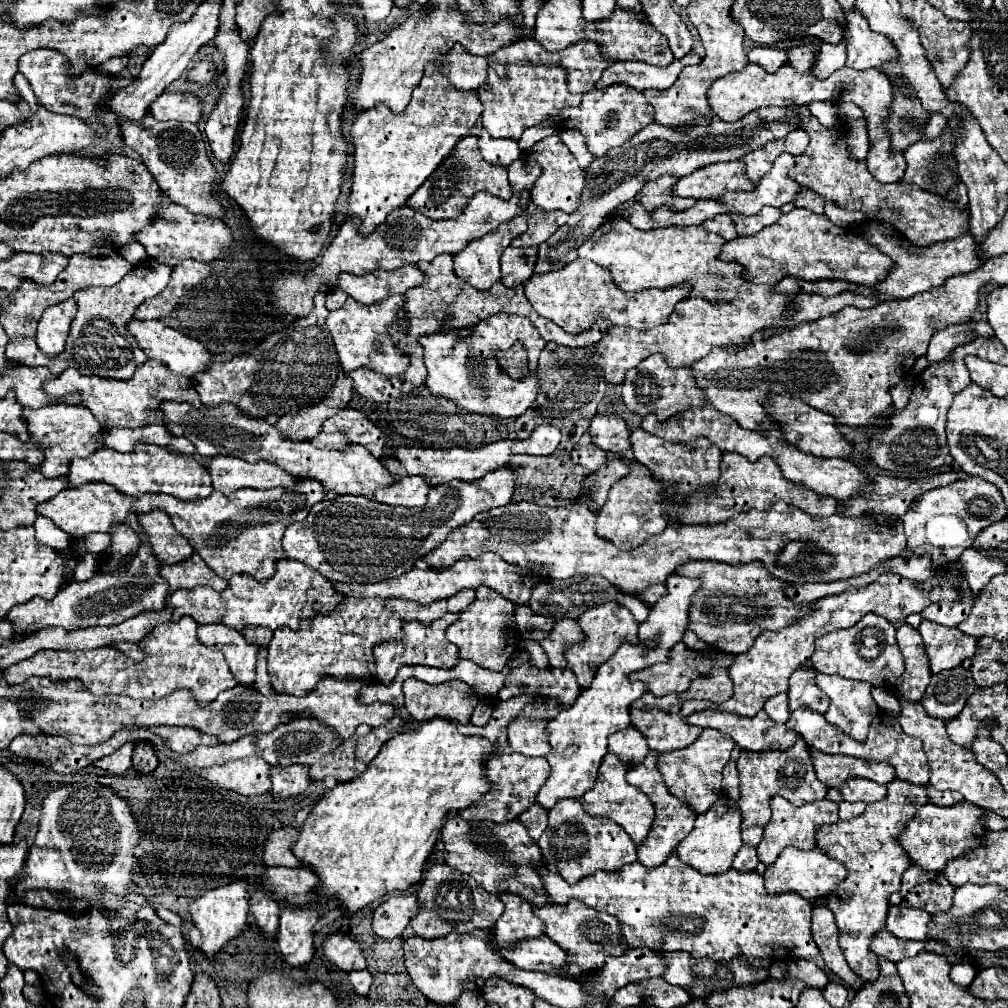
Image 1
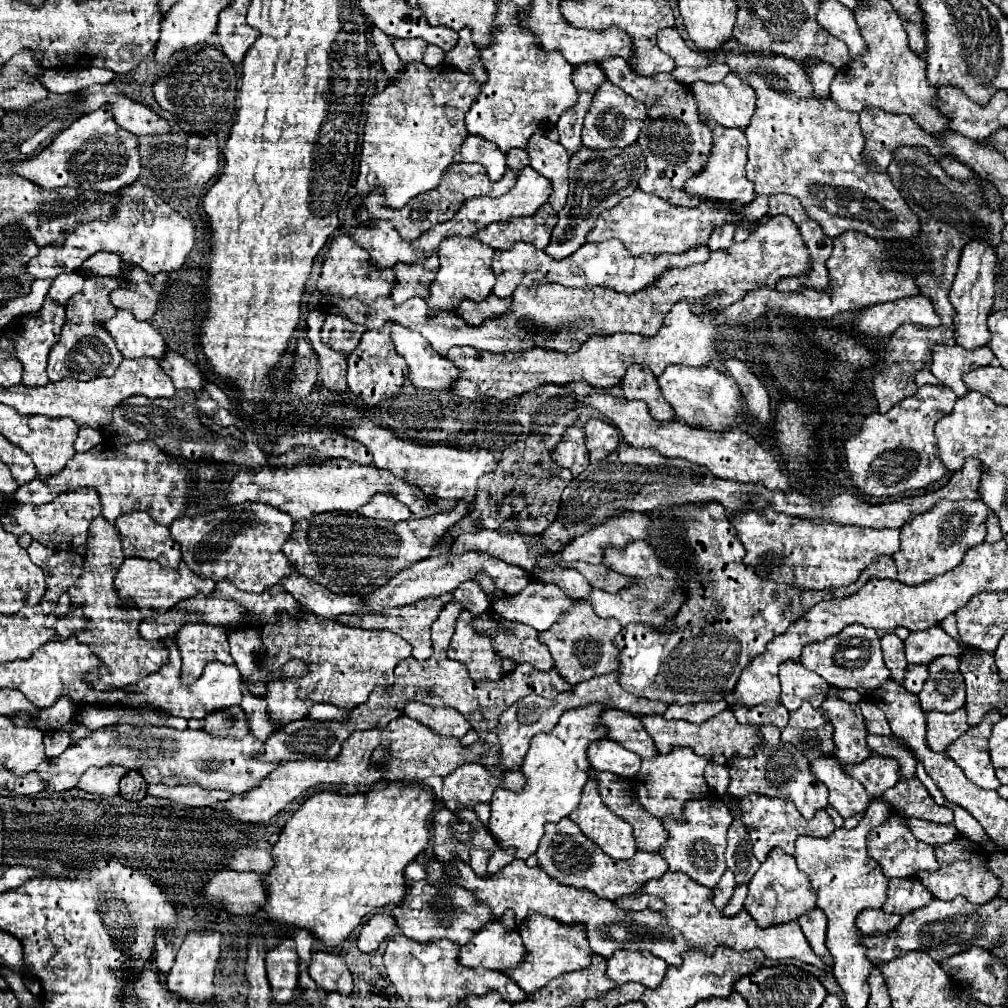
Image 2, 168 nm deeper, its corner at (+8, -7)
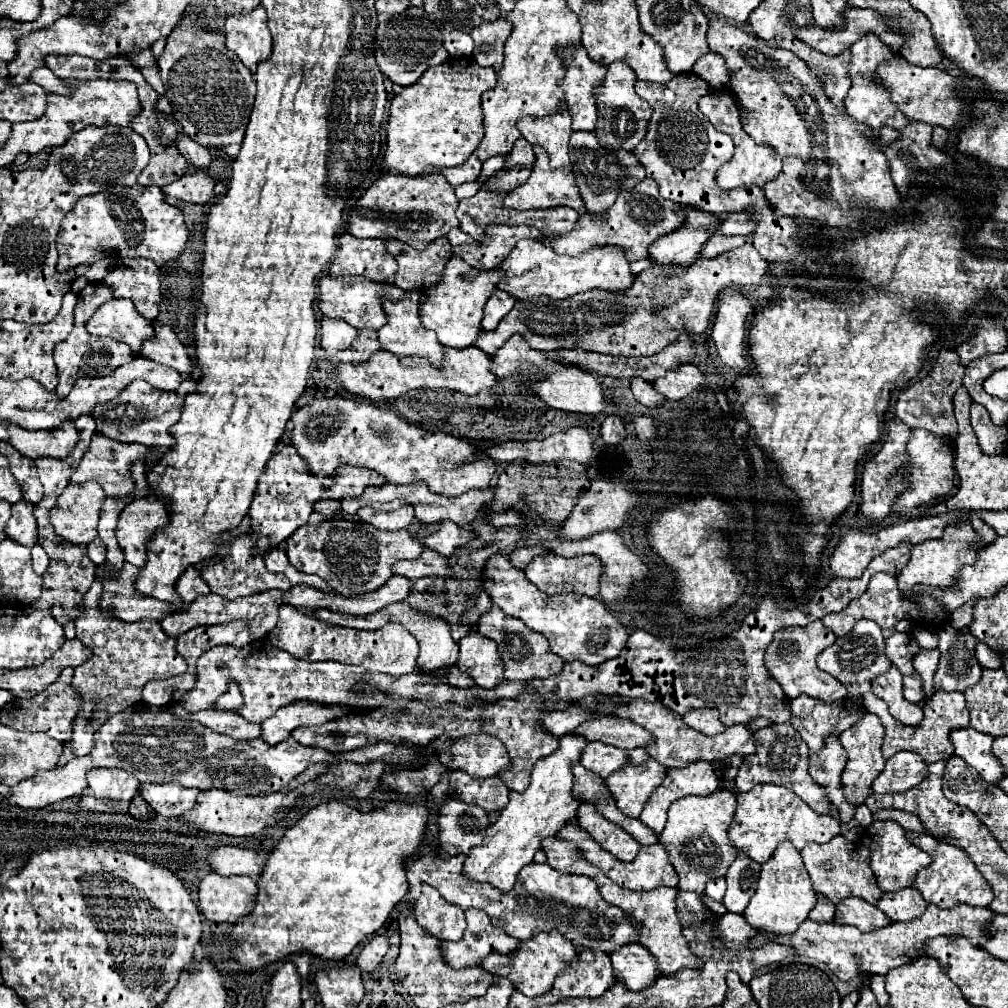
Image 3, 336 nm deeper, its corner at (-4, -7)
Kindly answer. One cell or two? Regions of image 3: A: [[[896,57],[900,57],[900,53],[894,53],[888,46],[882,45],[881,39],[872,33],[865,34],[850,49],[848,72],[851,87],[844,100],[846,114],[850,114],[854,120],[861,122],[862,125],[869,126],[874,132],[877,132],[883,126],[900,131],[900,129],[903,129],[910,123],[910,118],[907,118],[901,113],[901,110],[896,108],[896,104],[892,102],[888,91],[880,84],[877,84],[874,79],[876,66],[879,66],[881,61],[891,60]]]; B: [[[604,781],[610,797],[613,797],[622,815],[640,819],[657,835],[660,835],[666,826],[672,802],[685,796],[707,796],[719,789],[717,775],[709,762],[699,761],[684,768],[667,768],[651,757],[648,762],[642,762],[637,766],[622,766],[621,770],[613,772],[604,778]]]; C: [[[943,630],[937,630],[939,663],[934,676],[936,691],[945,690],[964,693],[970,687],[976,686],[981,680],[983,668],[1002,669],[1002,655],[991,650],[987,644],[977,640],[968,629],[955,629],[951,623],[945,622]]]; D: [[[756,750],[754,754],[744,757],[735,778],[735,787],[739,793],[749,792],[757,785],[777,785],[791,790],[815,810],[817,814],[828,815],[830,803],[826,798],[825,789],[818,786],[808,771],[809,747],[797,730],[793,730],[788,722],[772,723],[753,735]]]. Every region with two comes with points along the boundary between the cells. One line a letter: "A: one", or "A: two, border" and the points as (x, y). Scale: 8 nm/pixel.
A: one
B: two, border (670, 768), (665, 773), (661, 783), (646, 800), (640, 811), (640, 818)
C: two, border (980, 641), (975, 646), (974, 654), (982, 668)
D: one

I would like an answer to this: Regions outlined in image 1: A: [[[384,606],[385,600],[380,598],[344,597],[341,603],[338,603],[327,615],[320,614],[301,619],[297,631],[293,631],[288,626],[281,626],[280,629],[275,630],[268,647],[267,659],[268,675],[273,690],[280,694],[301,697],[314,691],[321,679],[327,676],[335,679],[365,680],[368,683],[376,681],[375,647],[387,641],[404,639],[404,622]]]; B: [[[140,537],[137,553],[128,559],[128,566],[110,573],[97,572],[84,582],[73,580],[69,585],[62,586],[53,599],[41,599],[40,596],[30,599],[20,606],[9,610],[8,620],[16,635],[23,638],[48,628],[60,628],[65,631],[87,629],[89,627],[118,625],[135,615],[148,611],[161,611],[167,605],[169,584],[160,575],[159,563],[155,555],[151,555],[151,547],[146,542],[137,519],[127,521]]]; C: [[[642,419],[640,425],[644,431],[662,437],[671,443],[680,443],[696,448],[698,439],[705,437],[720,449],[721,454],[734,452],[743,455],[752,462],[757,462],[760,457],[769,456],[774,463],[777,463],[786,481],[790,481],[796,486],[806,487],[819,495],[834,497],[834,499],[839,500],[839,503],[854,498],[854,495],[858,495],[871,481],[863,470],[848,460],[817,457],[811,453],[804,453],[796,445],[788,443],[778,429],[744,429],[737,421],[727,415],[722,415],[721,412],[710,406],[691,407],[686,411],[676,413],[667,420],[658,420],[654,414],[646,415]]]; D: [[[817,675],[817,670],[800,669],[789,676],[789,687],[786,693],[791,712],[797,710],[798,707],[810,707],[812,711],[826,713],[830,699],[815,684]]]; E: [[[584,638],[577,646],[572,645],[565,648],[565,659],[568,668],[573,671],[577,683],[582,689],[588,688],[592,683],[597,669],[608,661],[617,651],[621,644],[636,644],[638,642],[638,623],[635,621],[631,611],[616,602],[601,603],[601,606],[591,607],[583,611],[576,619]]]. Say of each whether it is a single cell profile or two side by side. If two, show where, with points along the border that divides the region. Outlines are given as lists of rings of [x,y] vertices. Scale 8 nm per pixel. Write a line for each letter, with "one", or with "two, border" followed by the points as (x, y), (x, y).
A: one
B: one
C: one
D: one
E: one

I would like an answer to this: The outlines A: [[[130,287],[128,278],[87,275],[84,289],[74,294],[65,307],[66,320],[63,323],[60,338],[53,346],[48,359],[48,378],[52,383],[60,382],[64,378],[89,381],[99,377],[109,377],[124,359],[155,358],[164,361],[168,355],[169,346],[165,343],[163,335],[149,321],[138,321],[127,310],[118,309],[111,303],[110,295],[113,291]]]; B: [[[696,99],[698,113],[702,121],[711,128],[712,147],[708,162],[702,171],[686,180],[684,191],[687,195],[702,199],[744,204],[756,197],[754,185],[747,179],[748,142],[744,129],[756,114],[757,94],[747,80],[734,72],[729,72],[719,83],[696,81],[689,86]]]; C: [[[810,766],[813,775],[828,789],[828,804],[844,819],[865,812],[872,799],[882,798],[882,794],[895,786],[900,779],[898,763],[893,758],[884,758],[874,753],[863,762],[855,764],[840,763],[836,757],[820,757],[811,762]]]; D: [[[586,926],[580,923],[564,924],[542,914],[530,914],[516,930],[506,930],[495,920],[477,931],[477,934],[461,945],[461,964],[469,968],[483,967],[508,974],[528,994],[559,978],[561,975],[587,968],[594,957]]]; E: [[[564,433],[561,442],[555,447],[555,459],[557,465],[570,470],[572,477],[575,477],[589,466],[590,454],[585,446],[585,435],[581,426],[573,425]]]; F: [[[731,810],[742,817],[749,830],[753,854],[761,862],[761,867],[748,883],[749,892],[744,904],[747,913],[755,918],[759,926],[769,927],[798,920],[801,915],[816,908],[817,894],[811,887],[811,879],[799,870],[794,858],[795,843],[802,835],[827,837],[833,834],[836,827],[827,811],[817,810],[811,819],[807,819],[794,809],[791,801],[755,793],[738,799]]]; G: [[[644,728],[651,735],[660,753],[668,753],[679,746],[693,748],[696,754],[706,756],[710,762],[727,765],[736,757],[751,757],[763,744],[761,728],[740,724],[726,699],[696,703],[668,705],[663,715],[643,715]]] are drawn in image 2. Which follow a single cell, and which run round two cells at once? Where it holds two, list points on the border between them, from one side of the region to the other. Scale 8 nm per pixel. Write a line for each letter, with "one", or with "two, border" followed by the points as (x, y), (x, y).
A: two, border (118, 309), (103, 323), (103, 326), (113, 338), (116, 348), (124, 358)
B: two, border (701, 117), (714, 120), (723, 126), (743, 129)
C: two, border (840, 763), (840, 767), (862, 785), (871, 799)
D: two, border (518, 929), (526, 954), (516, 967), (506, 973)
E: one
F: two, border (793, 855), (775, 847), (761, 863)
G: two, border (727, 709), (723, 709), (708, 717), (701, 723), (684, 719), (667, 719), (661, 715)

